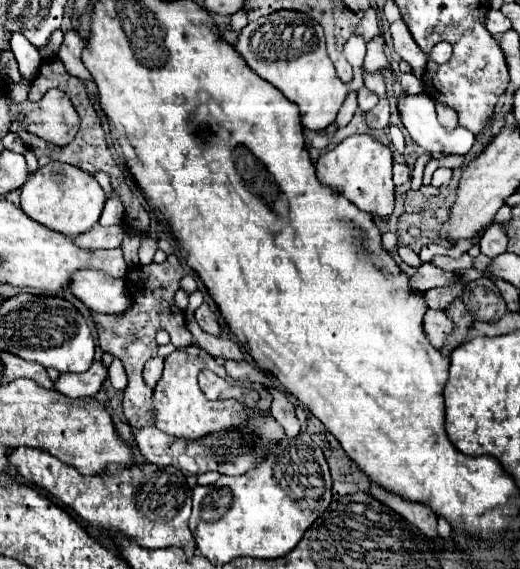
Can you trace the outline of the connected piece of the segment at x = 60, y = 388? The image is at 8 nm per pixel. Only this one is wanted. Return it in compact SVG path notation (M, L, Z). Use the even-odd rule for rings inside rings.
M94 362L90 370L82 374L60 374L60 378L54 382L54 390L76 400L76 398L92 398L102 388L102 382L106 380L108 370L102 366L102 362Z

